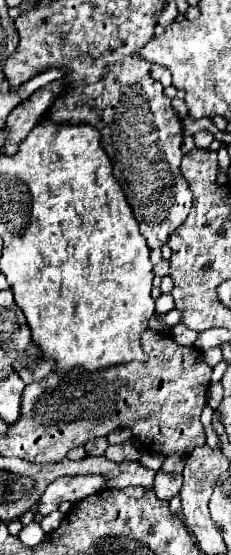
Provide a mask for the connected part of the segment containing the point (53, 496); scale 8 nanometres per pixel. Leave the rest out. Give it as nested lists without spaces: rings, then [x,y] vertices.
[[[96,474],[94,476],[66,476],[66,478],[58,478],[40,496],[38,512],[42,516],[46,516],[52,510],[56,510],[60,506],[60,502],[84,500],[90,494],[96,494],[98,490],[104,490],[106,484],[108,484],[108,478],[98,478]]]

